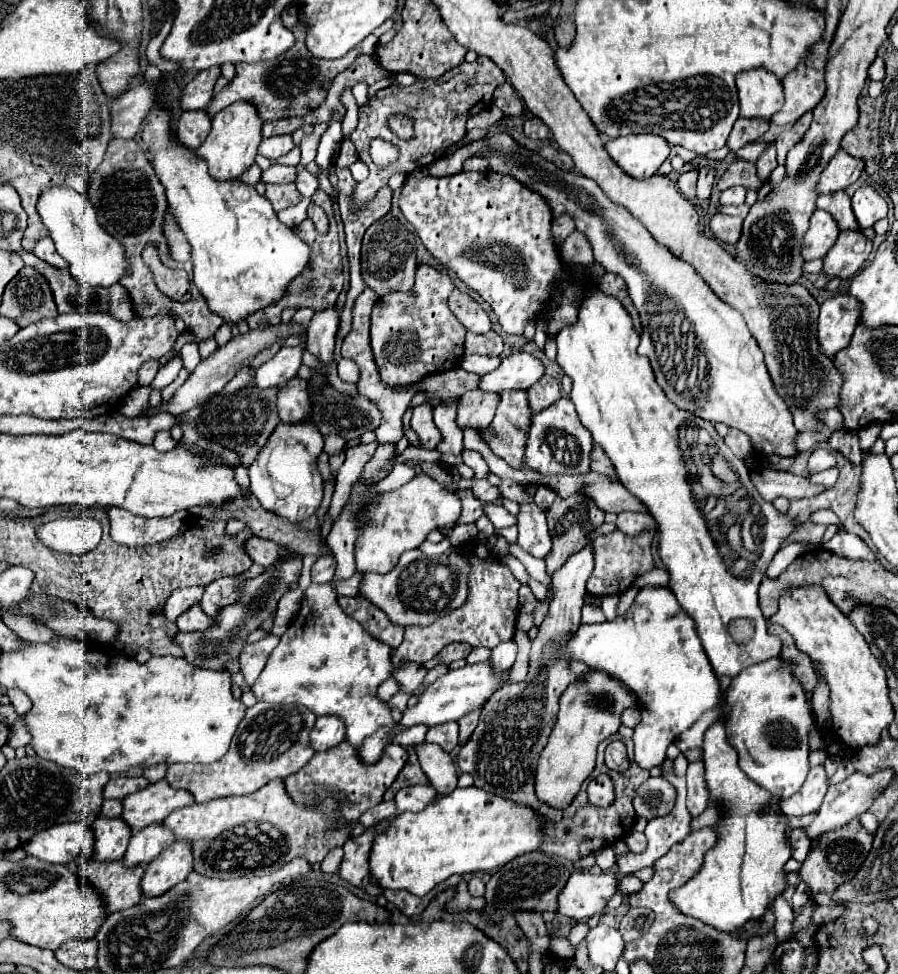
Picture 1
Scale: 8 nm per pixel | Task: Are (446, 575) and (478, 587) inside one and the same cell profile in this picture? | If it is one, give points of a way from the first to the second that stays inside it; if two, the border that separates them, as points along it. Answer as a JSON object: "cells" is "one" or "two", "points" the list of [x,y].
{"cells":"two","points":[[404,629],[411,626],[430,626],[439,618],[446,616],[457,608],[461,608],[465,604],[469,595],[470,562],[461,549]]}

